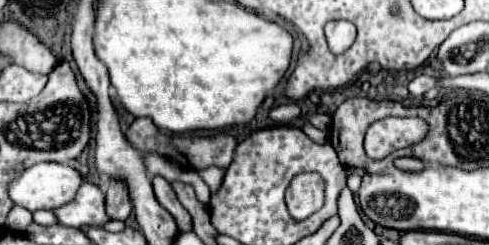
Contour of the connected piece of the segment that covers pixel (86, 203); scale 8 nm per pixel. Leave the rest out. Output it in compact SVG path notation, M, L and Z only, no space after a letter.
M82 182L76 198L54 212L62 226L72 228L104 226L106 222L110 222L110 216L106 214L104 192L94 182Z

